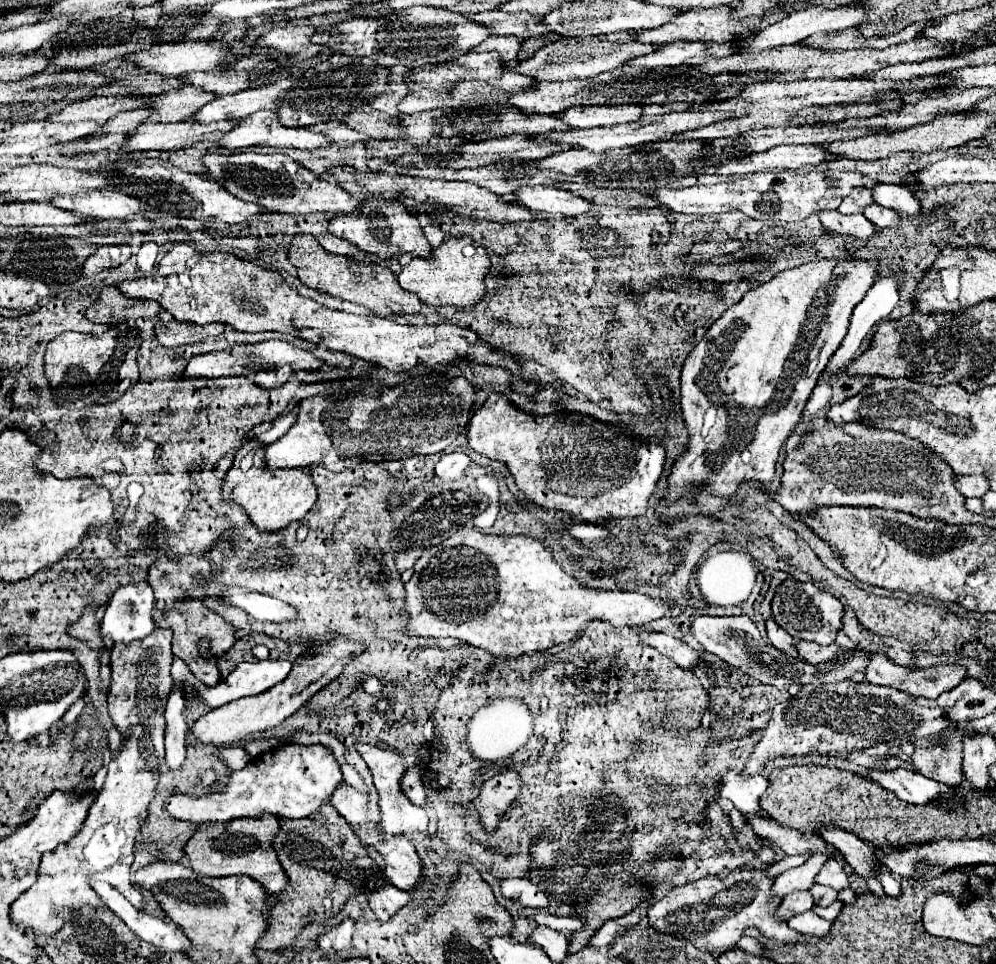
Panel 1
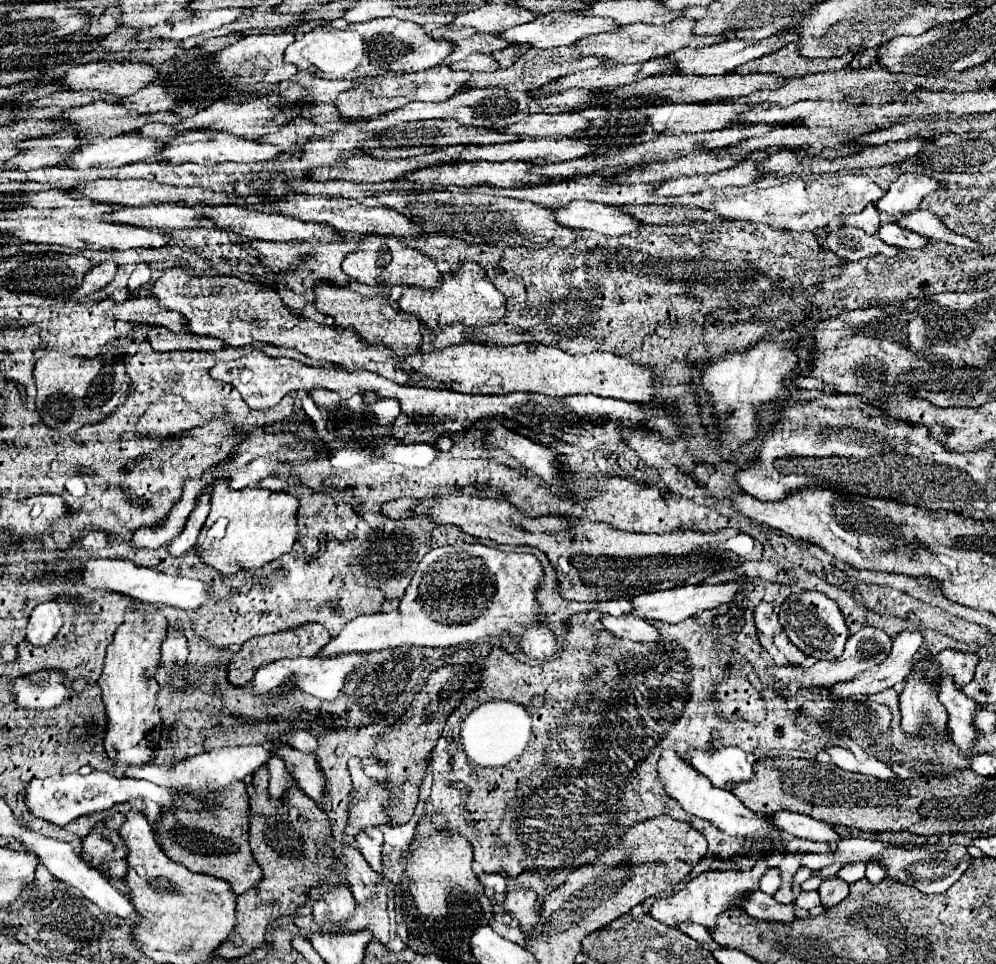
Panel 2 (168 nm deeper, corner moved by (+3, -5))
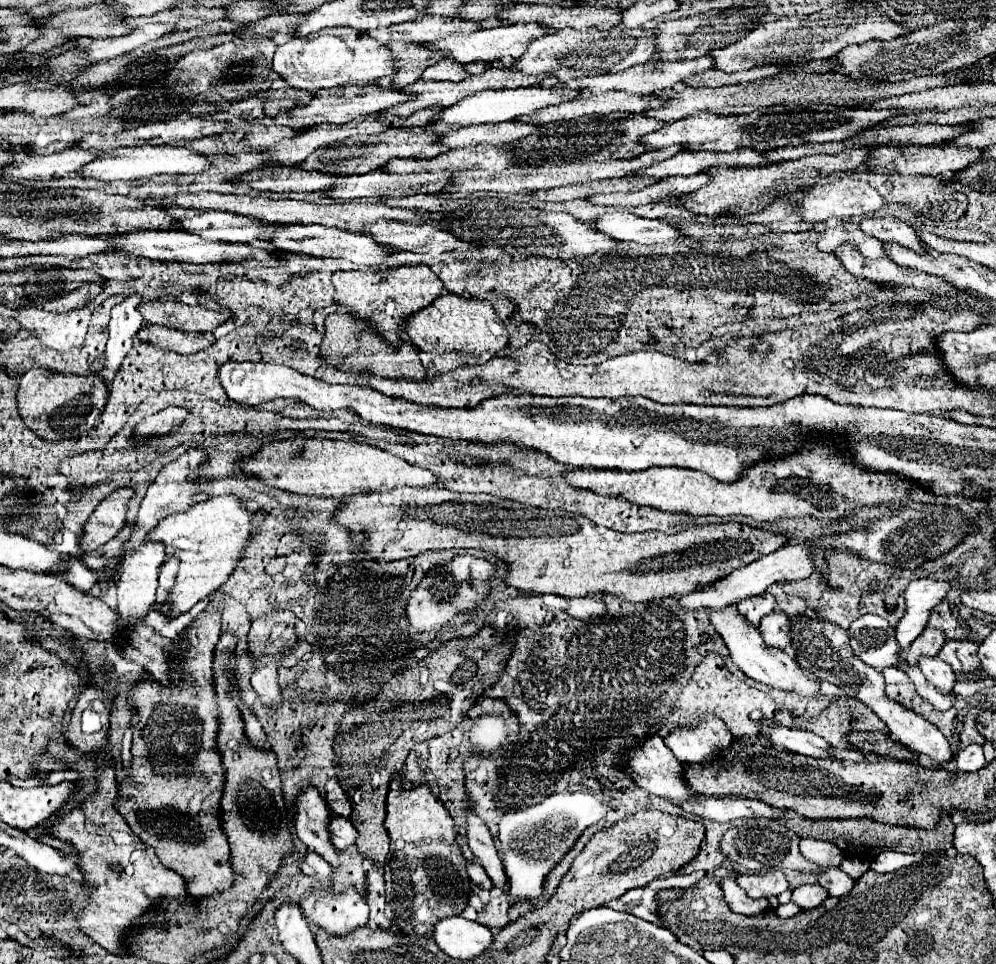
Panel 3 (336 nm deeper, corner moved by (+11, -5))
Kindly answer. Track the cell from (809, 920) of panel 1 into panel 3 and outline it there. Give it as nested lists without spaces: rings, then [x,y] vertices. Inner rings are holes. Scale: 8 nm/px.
[[[724,879],[720,883],[722,891],[724,891],[724,899],[728,903],[728,907],[734,913],[742,913],[742,915],[758,915],[770,909],[768,899],[750,899],[744,889],[738,887],[738,883],[734,879]]]

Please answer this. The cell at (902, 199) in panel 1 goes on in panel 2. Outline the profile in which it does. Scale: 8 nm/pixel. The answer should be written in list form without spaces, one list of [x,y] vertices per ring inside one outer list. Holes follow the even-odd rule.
[[[918,209],[914,213],[908,213],[904,217],[898,217],[898,225],[906,227],[908,231],[914,231],[914,233],[920,233],[928,239],[938,239],[938,241],[946,241],[946,243],[952,243],[956,247],[964,247],[968,251],[974,251],[978,249],[980,245],[968,237],[962,237],[962,235],[956,235],[952,233],[948,227],[944,227],[938,217],[930,211],[924,211],[924,209]]]

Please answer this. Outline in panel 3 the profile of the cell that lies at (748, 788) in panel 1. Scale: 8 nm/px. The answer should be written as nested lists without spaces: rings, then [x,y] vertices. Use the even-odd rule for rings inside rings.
[[[704,717],[698,727],[676,727],[664,737],[678,761],[686,765],[708,765],[732,747],[732,735],[716,717]]]

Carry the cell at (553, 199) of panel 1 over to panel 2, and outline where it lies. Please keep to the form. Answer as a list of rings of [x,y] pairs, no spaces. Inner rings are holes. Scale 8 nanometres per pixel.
[[[574,201],[570,205],[564,205],[554,211],[556,221],[560,225],[570,229],[592,229],[608,237],[628,235],[632,231],[638,231],[642,225],[638,219],[634,219],[630,213],[626,213],[620,207],[590,203],[590,201]]]

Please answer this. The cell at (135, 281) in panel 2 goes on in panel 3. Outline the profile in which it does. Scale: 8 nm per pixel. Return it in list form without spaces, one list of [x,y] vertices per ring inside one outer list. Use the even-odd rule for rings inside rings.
[[[132,291],[122,303],[114,305],[112,309],[112,319],[110,319],[110,339],[106,345],[106,353],[104,353],[104,381],[110,383],[114,373],[120,369],[120,363],[124,359],[124,355],[132,349],[132,339],[136,337],[136,333],[142,327],[142,315],[136,313],[136,307],[140,303],[140,295],[136,291]]]

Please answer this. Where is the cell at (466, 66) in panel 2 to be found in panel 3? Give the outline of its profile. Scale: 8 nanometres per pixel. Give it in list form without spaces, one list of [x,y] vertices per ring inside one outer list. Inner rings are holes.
[[[442,59],[436,65],[428,67],[422,75],[422,79],[430,79],[430,81],[462,81],[466,77],[468,73],[464,65],[460,65],[458,61],[448,61],[448,59]]]

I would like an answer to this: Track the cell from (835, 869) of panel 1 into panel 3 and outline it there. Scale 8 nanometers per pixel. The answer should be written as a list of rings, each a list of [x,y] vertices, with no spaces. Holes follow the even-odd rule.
[[[770,871],[770,873],[738,873],[736,883],[752,897],[770,897],[780,895],[788,889],[788,881],[782,871]]]

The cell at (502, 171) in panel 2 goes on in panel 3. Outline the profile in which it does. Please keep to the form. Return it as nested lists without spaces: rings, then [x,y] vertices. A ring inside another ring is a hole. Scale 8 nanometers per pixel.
[[[376,169],[366,175],[350,175],[338,181],[326,191],[328,197],[340,199],[366,199],[366,197],[404,197],[414,193],[438,193],[448,185],[450,171],[430,171],[430,173],[388,173]]]

